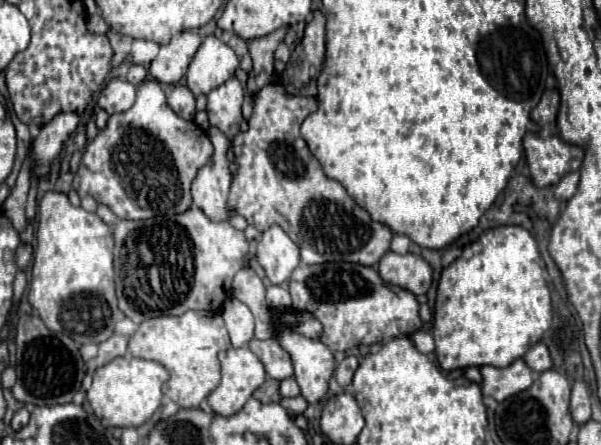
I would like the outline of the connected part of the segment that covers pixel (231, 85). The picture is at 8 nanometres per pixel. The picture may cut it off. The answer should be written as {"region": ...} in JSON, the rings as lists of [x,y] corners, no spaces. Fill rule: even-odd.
{"region":[[[235,77],[207,95],[209,123],[221,129],[229,139],[233,139],[239,133],[239,123],[243,119],[241,103],[243,103],[243,87]]]}

